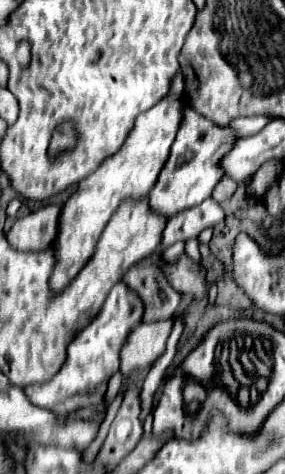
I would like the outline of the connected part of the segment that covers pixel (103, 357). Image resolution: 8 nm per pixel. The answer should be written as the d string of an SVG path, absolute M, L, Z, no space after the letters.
M118 282L110 290L110 294L108 294L108 298L106 298L100 314L96 316L96 320L92 320L84 330L80 330L72 338L72 342L68 344L68 356L66 356L66 362L62 364L60 372L50 382L26 386L24 394L28 396L28 400L32 404L36 404L40 408L52 408L54 404L50 404L50 402L58 404L58 402L70 398L72 394L94 390L100 382L104 382L108 376L112 376L112 374L118 372L118 362L120 362L118 354L120 354L120 348L124 344L124 338L140 322L142 322L142 304L140 304L140 298L128 286L124 286L122 282Z

